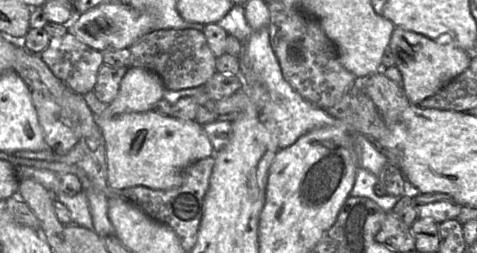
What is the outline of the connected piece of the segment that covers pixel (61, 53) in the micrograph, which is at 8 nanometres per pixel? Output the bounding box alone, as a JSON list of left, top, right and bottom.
[40,32,103,95]

